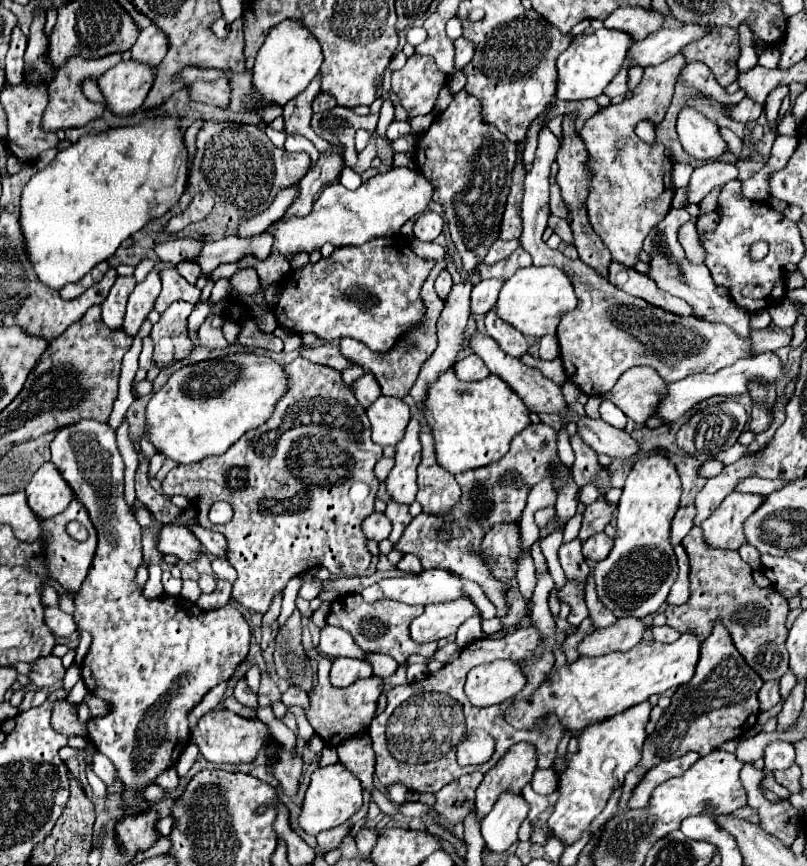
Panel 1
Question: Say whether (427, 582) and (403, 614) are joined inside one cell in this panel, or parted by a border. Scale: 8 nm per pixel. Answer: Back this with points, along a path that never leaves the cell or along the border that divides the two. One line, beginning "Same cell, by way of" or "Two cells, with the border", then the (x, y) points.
Two cells, with the border (361, 593), (362, 599), (365, 599), (365, 602), (370, 605), (387, 599), (424, 607)

